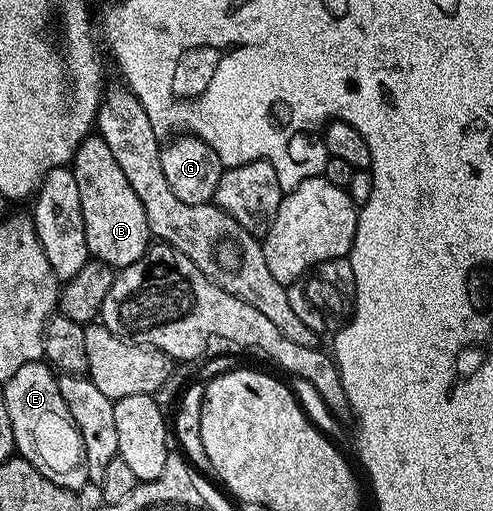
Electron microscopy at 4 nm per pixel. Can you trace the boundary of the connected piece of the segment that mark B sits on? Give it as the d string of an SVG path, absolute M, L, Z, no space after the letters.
M93 135L93 137L86 138L77 147L76 154L73 157L71 154L70 168L78 183L78 199L82 199L82 219L84 220L89 254L95 260L111 265L116 271L125 269L130 263L142 259L142 255L150 244L146 210L143 209L142 202L138 200L134 187L130 187L130 182L126 180L126 174L122 172L122 167L118 167L118 159L114 159L114 155L110 155L110 147L106 147L103 137Z

